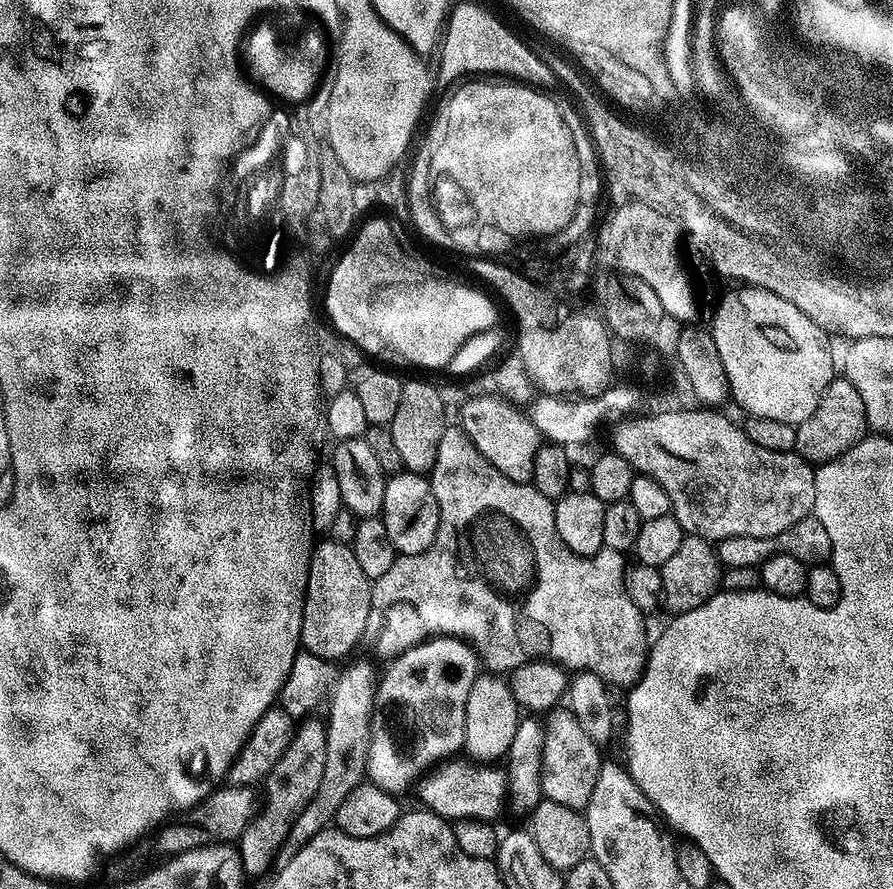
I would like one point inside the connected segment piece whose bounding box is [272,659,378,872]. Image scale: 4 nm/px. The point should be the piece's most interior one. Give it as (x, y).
(349, 725)

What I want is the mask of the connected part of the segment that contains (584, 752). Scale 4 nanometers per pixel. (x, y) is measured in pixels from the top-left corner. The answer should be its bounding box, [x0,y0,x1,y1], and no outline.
[540,714,602,811]

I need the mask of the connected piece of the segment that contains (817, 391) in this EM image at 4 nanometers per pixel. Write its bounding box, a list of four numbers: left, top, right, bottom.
[710,286,838,424]

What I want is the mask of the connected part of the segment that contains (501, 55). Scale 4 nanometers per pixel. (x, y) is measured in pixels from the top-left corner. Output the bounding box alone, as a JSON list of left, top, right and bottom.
[434,3,546,85]

